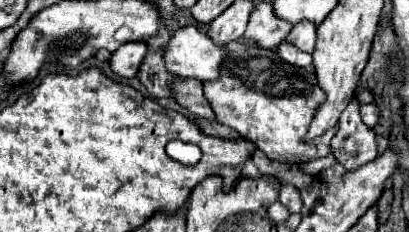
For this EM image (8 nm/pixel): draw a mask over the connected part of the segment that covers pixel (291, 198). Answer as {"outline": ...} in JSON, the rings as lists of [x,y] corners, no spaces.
{"outline":[[[282,184],[282,188],[280,188],[280,196],[278,196],[278,202],[282,204],[282,206],[286,206],[286,210],[290,210],[290,214],[296,214],[302,206],[302,202],[300,202],[300,196],[298,196],[298,188],[296,186],[292,186],[292,184]]]}

